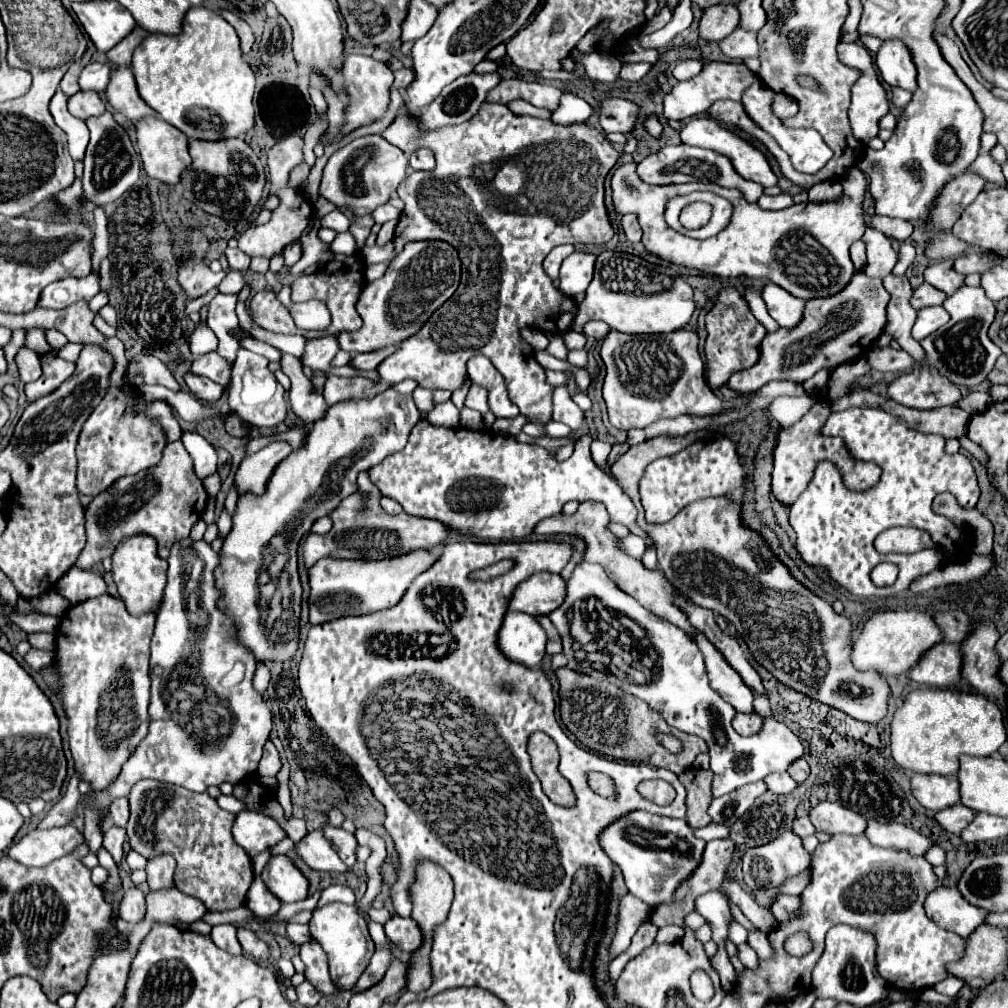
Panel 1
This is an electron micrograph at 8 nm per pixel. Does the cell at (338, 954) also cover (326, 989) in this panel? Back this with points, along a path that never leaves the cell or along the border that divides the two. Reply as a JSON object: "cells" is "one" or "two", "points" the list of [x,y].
{"cells":"two","points":[[312,938],[317,939],[321,947],[327,952],[330,974],[333,981],[339,986],[339,992]]}

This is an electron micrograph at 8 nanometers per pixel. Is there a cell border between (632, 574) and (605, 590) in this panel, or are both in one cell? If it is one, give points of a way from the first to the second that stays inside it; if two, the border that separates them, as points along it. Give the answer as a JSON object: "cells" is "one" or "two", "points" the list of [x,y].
{"cells":"two","points":[[583,562],[599,564],[605,570],[607,577],[619,589],[637,599],[651,613],[655,613],[655,615],[674,623],[687,633]]}

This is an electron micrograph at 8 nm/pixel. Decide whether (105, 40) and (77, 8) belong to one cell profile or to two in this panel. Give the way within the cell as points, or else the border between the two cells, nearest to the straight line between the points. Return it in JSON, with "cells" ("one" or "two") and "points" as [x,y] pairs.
{"cells":"one","points":[[94,17]]}

